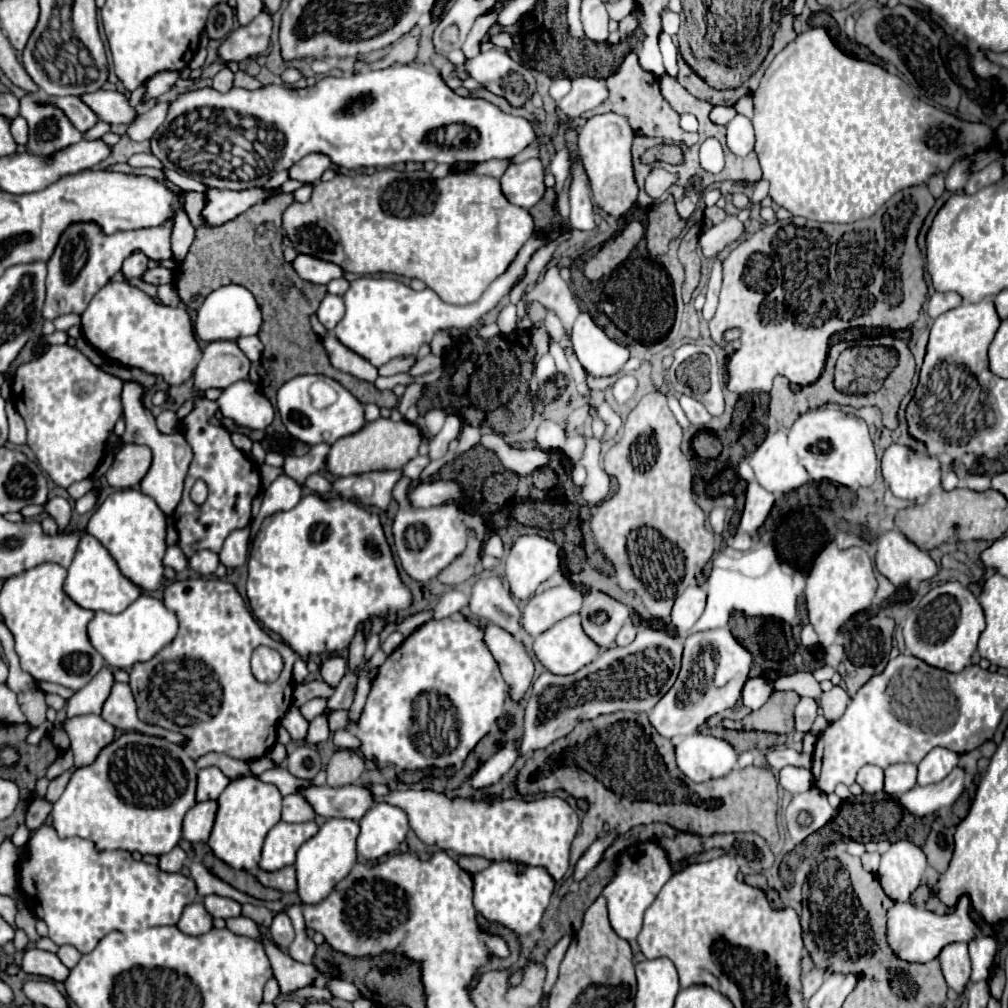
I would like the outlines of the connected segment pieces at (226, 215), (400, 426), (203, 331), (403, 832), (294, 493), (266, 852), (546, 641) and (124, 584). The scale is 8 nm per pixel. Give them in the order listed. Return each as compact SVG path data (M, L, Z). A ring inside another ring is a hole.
M265 186L247 188L247 190L207 188L205 190L207 202L201 210L201 216L207 226L223 226L225 222L241 216L247 208L267 202L273 196L275 196L275 190L267 190Z
M379 418L375 422L369 422L363 430L345 436L331 446L325 460L327 472L331 472L333 476L353 476L373 470L397 470L417 456L419 444L421 444L421 432L415 424L407 420L393 422L389 418Z
M237 284L221 286L215 292L211 292L195 316L195 334L203 342L215 342L215 340L237 340L241 336L253 336L261 328L261 310L257 306L255 296Z
M387 802L371 806L365 818L359 820L359 826L361 834L357 838L357 852L365 860L379 860L397 852L409 830L407 814Z
M279 476L267 490L263 496L263 504L261 504L259 514L254 520L250 531L250 544L255 540L255 536L261 527L261 524L267 516L281 512L281 510L291 510L299 500L301 500L301 484L297 484L293 478L289 476Z
M277 822L265 838L259 868L267 872L275 872L285 866L291 866L295 860L297 848L305 840L315 836L317 830L319 826L315 822L303 822L303 824Z
M573 614L551 630L539 634L533 644L537 660L553 674L575 674L599 656L599 646L585 634L581 616Z
M83 534L81 536L63 588L65 588L67 596L73 602L77 602L81 608L95 610L95 612L103 610L103 612L109 612L109 614L123 612L129 604L133 604L141 596L141 588L135 586L129 578L125 578L121 574L121 570L117 568L115 560L111 558L111 554L91 534Z

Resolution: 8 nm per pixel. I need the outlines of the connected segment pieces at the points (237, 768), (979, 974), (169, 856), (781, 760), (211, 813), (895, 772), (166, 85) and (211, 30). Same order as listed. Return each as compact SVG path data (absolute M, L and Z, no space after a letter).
M211 752L211 754L205 754L196 761L196 766L199 768L207 768L207 766L217 766L227 778L239 778L239 776L245 776L245 774L251 774L249 770L249 764L247 762L241 762L241 760L235 760L235 758L229 758L227 754L218 754Z
M993 934L977 936L969 942L969 954L971 954L971 964L973 964L971 982L987 980L987 976L993 968L997 948L999 948L999 942L997 942L997 936L993 936Z
M175 846L171 852L159 856L159 868L165 870L165 872L181 872L185 860L187 860L185 850L179 848L179 846Z
M775 748L775 750L769 750L767 752L767 764L771 766L771 770L781 770L783 766L797 766L797 768L811 768L811 756L809 754L803 754L803 752L797 752L793 748Z
M213 800L197 802L183 818L183 838L191 844L207 842L213 828L215 812L217 812L217 802Z
M893 764L885 770L885 792L891 798L897 798L905 790L911 790L917 784L917 766L915 764Z
M159 72L159 74L155 74L153 78L149 78L145 82L145 86L147 86L145 96L161 96L163 92L167 92L175 84L177 78L179 78L177 72Z
M219 4L211 10L207 20L207 36L211 40L225 40L235 28L235 14L229 4Z

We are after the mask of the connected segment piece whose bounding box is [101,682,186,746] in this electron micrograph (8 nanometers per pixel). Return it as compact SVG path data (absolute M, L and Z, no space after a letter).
M115 682L107 702L103 704L101 716L123 732L141 732L141 734L151 734L151 736L163 736L179 746L184 746L186 742L185 736L179 732L163 730L157 726L147 726L145 722L141 722L137 718L137 704L135 704L133 692L129 690L129 684L123 684L123 682Z

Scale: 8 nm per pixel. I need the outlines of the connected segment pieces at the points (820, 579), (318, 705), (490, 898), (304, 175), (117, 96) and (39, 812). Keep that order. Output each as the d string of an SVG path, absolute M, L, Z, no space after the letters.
M831 542L813 562L811 572L807 574L807 612L809 624L819 634L819 642L823 646L831 644L839 634L841 626L857 612L867 610L877 590L877 580L873 576L873 562L863 548L847 548L839 550L835 542Z
M313 698L313 700L305 702L305 704L299 708L299 712L301 712L301 716L303 716L305 720L311 722L315 716L319 716L319 714L325 710L325 706L327 706L327 700L323 700L323 698Z
M495 860L489 868L473 874L473 904L491 922L497 922L517 936L527 936L543 920L555 890L553 876L539 866L527 866L511 860Z
M307 154L301 162L297 162L291 170L289 170L289 176L293 180L301 180L301 182L307 182L307 184L313 184L321 178L321 174L331 168L331 162L329 158L325 158L325 154Z
M97 90L93 94L81 96L91 110L109 124L133 124L137 120L135 108L129 104L129 98L121 92L111 92L111 90Z
M35 798L35 800L29 804L29 808L27 808L27 820L25 820L27 828L29 828L29 830L37 830L41 824L45 824L51 808L53 808L53 806L51 806L49 800L45 800L45 798Z

